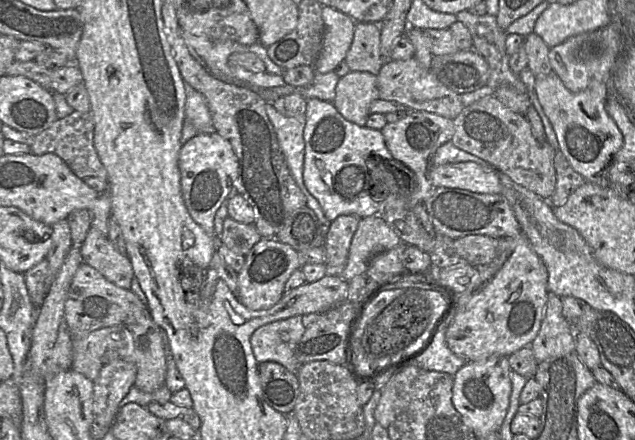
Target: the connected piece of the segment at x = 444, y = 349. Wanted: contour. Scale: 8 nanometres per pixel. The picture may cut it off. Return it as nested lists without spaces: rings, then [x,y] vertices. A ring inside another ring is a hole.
[[[447,324],[438,331],[428,349],[411,365],[423,370],[444,372],[454,376],[467,363],[449,349],[445,339],[446,327]]]

